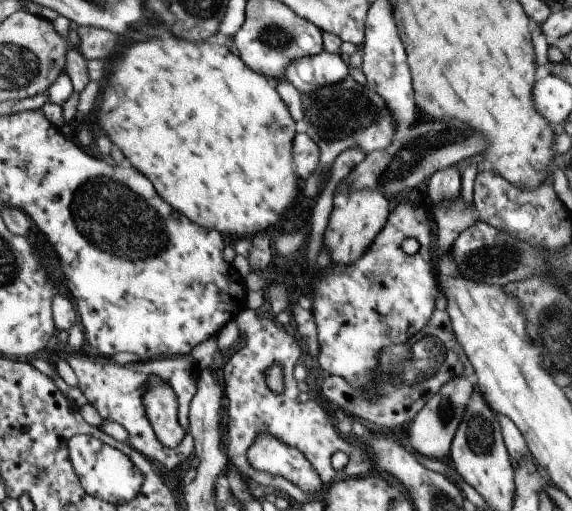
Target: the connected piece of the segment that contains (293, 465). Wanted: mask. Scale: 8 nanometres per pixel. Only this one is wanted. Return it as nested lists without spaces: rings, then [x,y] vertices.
[[[270,433],[262,434],[249,448],[251,465],[261,472],[286,477],[303,491],[317,488],[317,476],[309,459],[299,449],[287,445]]]

